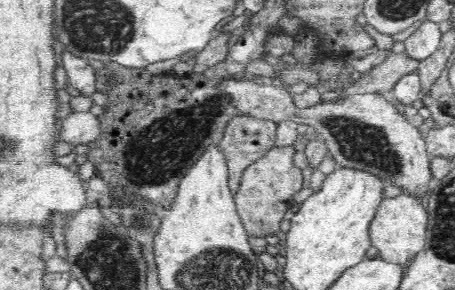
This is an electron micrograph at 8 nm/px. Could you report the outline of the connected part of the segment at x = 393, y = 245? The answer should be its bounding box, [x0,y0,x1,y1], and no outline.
[369,192,427,265]

